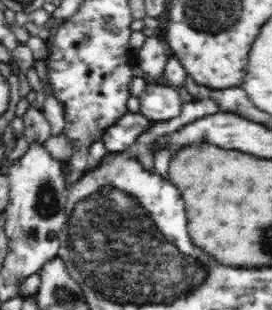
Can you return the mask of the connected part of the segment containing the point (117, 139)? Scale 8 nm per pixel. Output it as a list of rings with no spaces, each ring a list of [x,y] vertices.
[[[140,113],[124,114],[122,118],[118,118],[110,128],[104,130],[102,134],[102,142],[108,151],[118,152],[118,150],[126,150],[126,148],[138,141],[144,130],[148,130],[152,124]]]

